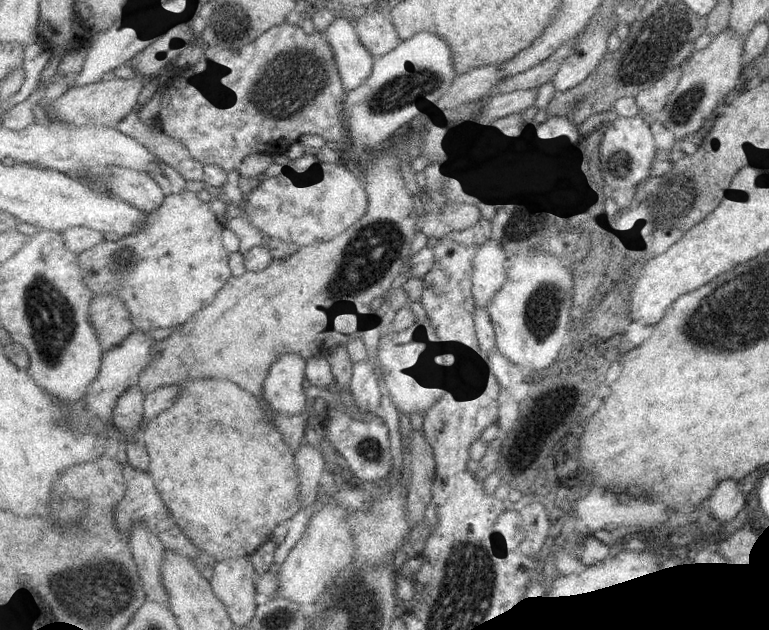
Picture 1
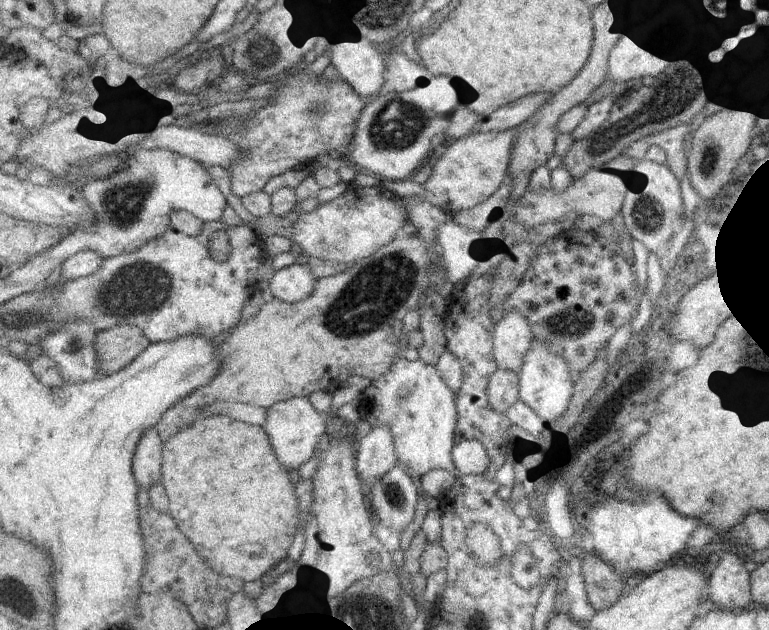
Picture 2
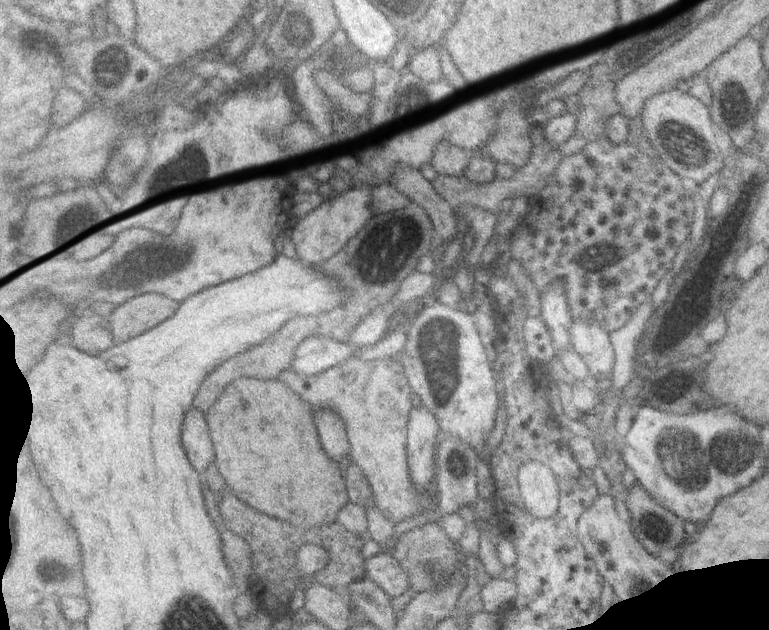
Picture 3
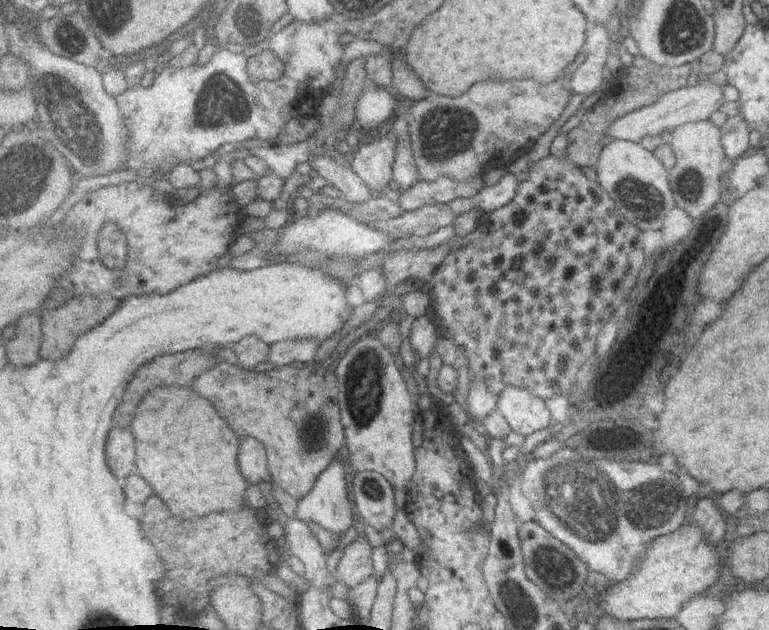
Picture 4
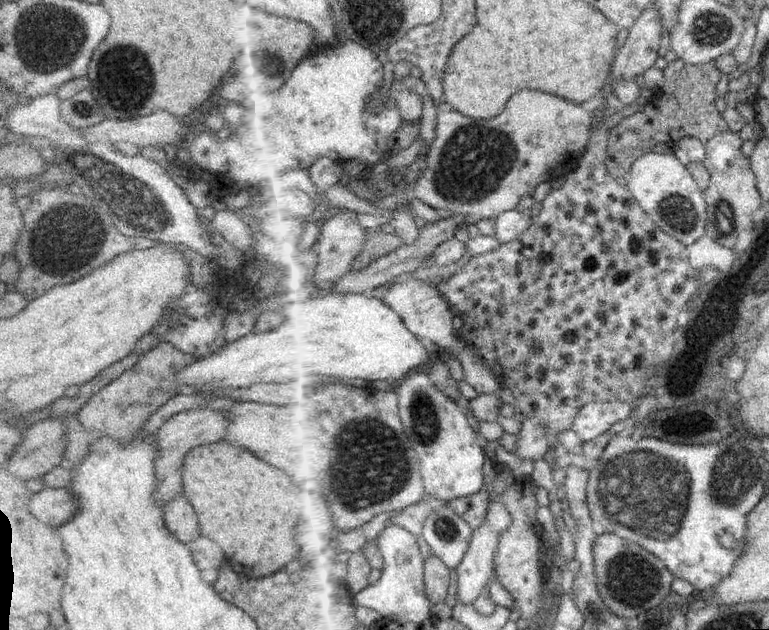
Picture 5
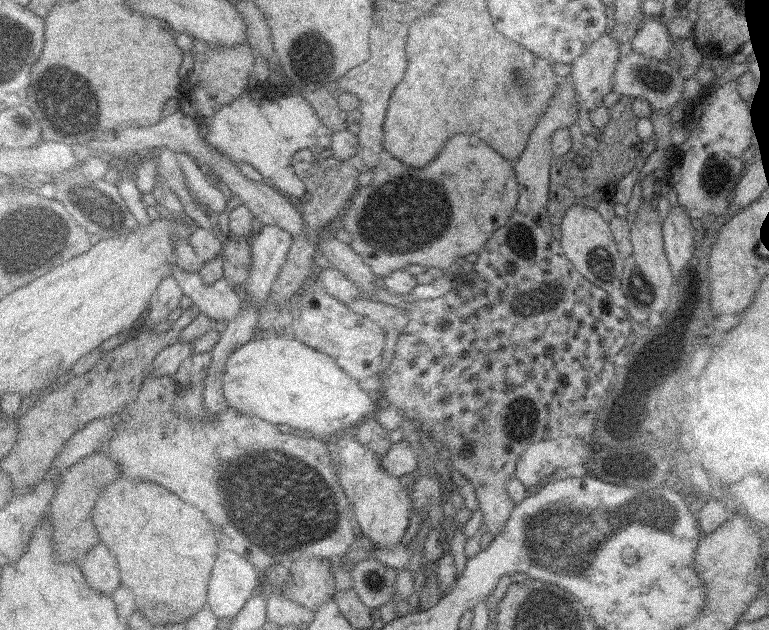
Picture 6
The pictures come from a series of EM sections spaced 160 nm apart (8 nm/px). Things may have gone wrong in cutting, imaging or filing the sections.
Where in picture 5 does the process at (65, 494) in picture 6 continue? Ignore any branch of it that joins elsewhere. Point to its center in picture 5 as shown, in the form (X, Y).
(178, 436)

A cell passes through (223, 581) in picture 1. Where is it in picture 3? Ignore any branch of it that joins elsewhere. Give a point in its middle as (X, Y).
(327, 606)

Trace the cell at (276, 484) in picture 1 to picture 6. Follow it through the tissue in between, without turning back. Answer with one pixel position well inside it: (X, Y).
(127, 514)

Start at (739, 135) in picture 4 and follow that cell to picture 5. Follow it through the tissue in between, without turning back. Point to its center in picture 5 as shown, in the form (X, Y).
(766, 165)

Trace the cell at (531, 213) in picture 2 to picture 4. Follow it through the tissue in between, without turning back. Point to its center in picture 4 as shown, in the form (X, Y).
(694, 105)

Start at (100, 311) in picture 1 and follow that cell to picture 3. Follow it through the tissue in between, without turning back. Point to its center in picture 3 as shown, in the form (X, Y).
(133, 318)

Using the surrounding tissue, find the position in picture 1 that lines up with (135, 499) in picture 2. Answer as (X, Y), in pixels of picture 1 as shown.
(119, 481)

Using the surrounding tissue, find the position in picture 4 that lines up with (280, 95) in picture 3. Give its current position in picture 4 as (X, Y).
(226, 74)

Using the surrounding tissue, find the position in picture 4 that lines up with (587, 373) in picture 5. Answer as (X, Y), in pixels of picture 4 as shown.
(530, 368)

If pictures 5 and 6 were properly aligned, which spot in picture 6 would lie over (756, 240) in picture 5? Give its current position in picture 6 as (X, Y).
(671, 287)

